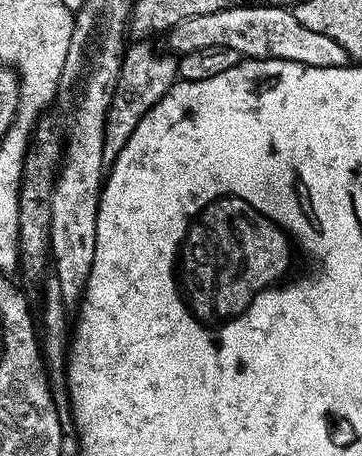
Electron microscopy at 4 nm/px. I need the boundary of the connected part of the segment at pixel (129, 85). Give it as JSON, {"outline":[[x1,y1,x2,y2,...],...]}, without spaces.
{"outline":[[137,40,126,49,123,59,121,76,113,93,113,105,109,108,109,115,105,121,105,161,113,163,119,152,127,144,131,132,167,96,169,89,175,85,177,78,177,58,168,53,156,54,145,40]]}

